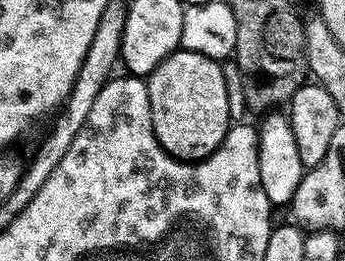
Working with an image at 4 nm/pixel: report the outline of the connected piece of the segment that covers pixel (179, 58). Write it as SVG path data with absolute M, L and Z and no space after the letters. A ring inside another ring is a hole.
M176 49L173 53L167 55L163 61L154 68L152 74L148 75L149 83L149 99L151 100L151 124L155 136L159 140L159 144L175 159L182 162L200 162L209 158L214 152L220 148L225 141L225 133L229 131L231 119L229 119L229 86L225 83L225 74L221 71L222 63L215 58L208 58L199 52L191 52L190 50Z

